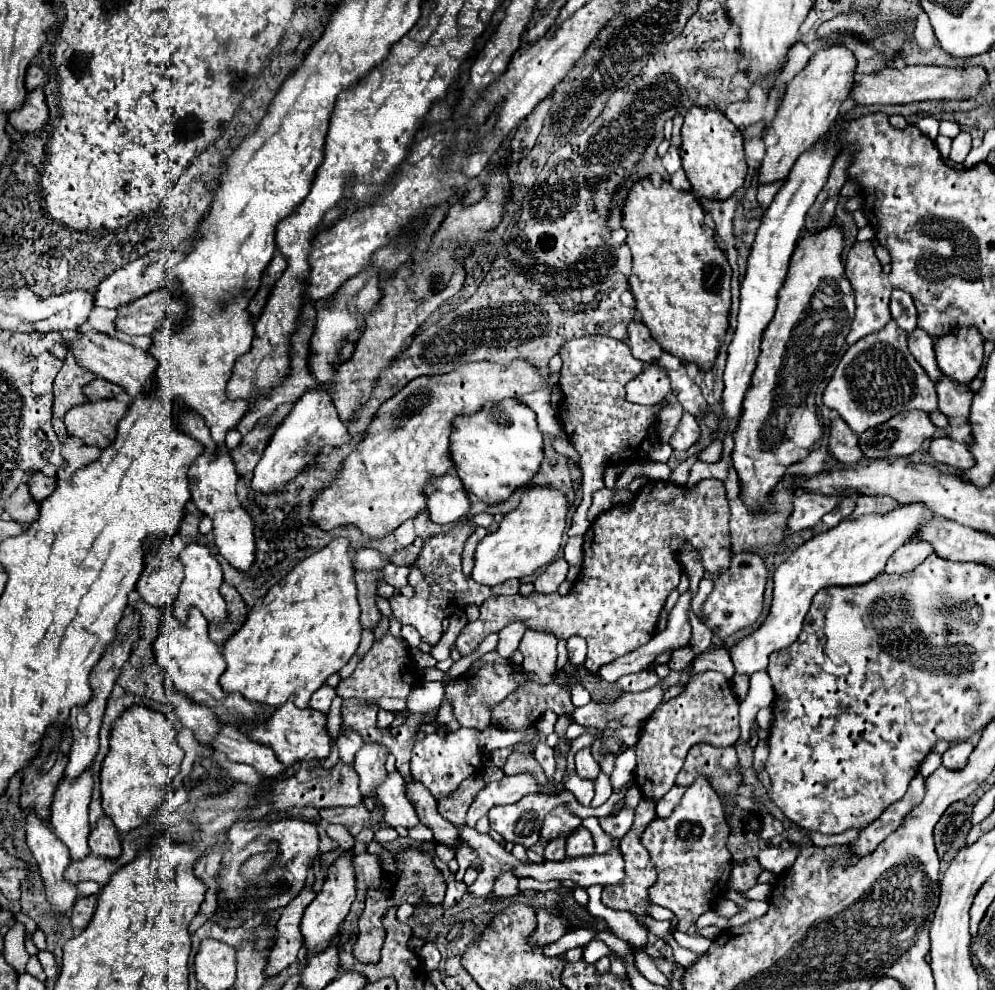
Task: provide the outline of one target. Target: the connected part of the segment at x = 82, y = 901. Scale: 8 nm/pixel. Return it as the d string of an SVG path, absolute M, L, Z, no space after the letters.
M79 896L71 912L73 928L85 928L95 912L95 906L97 906L97 896Z

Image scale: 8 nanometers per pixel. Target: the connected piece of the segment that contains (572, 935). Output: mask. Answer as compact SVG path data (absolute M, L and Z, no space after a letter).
M576 928L564 934L557 942L547 946L545 956L553 957L565 953L575 947L583 947L589 943L598 931L576 931Z

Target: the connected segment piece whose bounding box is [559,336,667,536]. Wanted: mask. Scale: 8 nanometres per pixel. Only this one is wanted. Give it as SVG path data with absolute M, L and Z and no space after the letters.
M581 336L573 338L561 346L561 380L563 402L559 404L559 420L569 436L569 442L579 452L579 464L583 472L583 500L573 514L569 536L583 536L589 528L587 510L591 506L591 494L603 488L603 468L609 464L631 464L641 462L657 448L657 418L659 412L667 406L661 402L657 406L637 406L627 402L625 384L635 378L643 362L633 358L629 346L611 336Z

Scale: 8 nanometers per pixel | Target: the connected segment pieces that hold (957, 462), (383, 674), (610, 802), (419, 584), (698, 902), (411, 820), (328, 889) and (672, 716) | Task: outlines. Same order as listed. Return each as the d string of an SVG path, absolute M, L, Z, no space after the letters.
M933 438L929 446L929 454L933 456L935 462L949 464L953 468L971 468L973 466L973 456L969 454L967 446L961 442L955 442L951 438Z
M391 634L383 636L381 640L375 640L371 650L363 656L359 662L357 670L347 678L341 680L337 686L337 694L343 698L381 698L381 696L391 696L391 698L407 698L409 690L417 682L417 672L413 666L411 652L405 650L399 638L393 638Z
M628 783L625 784L622 789L617 792L613 792L611 797L601 806L597 808L585 807L579 802L577 798L571 794L571 792L561 792L557 798L555 796L549 796L549 794L527 794L525 798L521 798L519 802L515 804L507 804L507 806L495 806L493 810L489 810L489 824L491 824L491 830L499 832L503 836L505 842L513 842L513 844L523 844L525 848L531 848L533 844L539 842L539 830L541 830L541 822L543 818L557 806L567 806L571 812L579 816L582 820L591 816L603 817L610 815L614 805L625 797Z
M459 522L447 534L437 534L425 540L419 560L410 566L409 585L414 588L415 596L408 598L402 594L389 598L389 606L393 616L401 624L411 624L423 636L423 642L437 644L441 638L441 622L457 610L465 610L467 604L481 604L485 598L499 594L517 594L519 580L509 580L497 586L483 586L471 578L465 578L461 572L461 550L465 540L473 534L473 522Z
M697 778L687 792L683 794L679 806L675 806L673 814L665 820L653 820L641 834L641 844L647 848L653 866L657 868L657 882L655 886L649 888L649 900L653 904L659 904L663 908L669 908L675 918L677 918L677 928L681 932L687 932L689 926L697 922L701 914L713 908L713 904L725 896L727 892L727 878L729 878L729 868L731 868L731 854L725 848L725 842L729 838L731 830L723 814L721 800L717 792L709 786L707 778Z
M397 772L387 774L385 782L377 788L375 796L387 808L385 822L389 826L393 826L393 828L397 828L397 826L413 828L413 826L419 824L415 808L405 796L405 780L401 780L401 774L397 774Z
M353 848L343 852L327 870L327 878L325 884L321 888L321 892L315 896L315 900L307 906L303 920L301 920L301 934L305 938L307 950L315 950L321 952L329 946L329 940L339 932L339 924L345 920L345 916L349 914L349 908L355 900L355 868L353 868L353 858L355 852Z
M719 672L697 674L679 696L661 702L643 726L637 744L637 786L647 800L659 802L663 794L675 784L675 778L693 744L707 742L711 746L733 746L737 738L739 700L731 690L731 682Z

